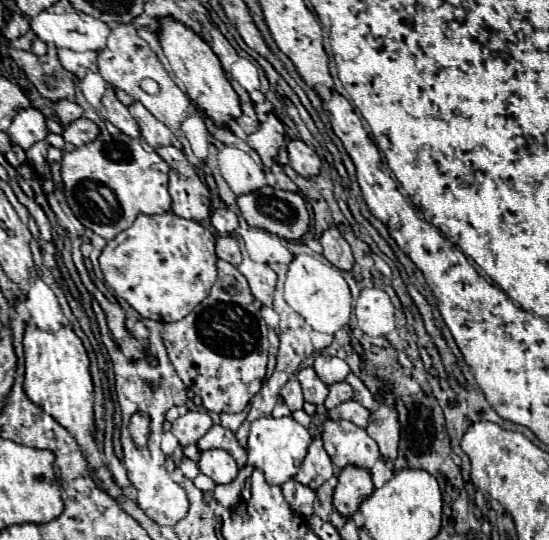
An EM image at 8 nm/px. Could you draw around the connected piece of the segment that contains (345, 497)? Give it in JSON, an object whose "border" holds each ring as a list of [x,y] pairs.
{"border":[[[347,465],[341,469],[337,479],[339,481],[335,487],[333,505],[343,517],[349,517],[351,513],[357,511],[361,497],[365,497],[365,493],[373,493],[371,473],[369,473],[369,469]]]}

